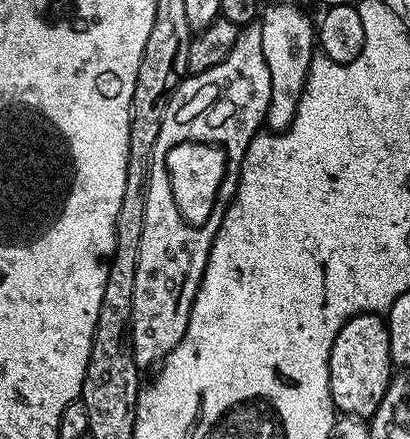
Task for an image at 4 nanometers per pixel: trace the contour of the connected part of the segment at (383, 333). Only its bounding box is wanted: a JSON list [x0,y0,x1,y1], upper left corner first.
[329,314,393,421]

